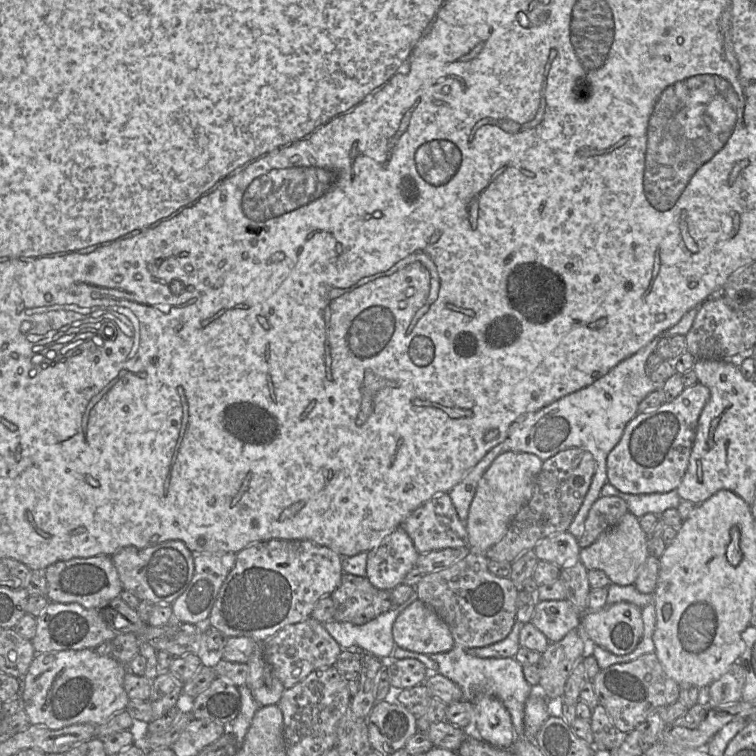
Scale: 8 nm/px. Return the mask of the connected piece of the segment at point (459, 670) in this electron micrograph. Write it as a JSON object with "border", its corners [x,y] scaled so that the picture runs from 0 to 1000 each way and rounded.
{"border":[[[599,854],[590,862],[570,864],[565,868],[579,878],[579,890],[603,903],[611,914],[611,926],[628,929],[639,919],[660,925],[676,947],[677,960],[684,972],[693,972],[693,935],[705,910],[694,899],[690,880],[680,869],[635,870],[618,864],[610,854]]]}

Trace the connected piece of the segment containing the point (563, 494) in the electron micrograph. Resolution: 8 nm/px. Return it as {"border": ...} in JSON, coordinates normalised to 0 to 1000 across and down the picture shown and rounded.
{"border":[[[769,593],[741,597],[721,608],[709,632],[702,660],[683,680],[665,712],[643,729],[643,738],[677,745],[717,713],[751,702],[779,648],[786,624],[784,602]]]}

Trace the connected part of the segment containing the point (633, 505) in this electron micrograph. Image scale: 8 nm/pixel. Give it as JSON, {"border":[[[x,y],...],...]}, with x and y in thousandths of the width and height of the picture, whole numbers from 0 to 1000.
{"border":[[[806,638],[796,644],[795,656],[820,657],[828,664],[831,676],[843,685],[856,679],[874,681],[885,672],[896,673],[902,663],[896,647],[882,652],[828,653],[815,647]]]}

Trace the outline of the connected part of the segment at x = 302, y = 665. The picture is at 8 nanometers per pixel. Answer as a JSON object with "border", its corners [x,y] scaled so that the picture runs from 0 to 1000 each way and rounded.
{"border":[[[411,816],[373,831],[351,845],[345,853],[351,873],[358,880],[364,896],[370,899],[377,911],[386,910],[417,886],[442,881],[452,861],[452,856],[425,824]]]}

